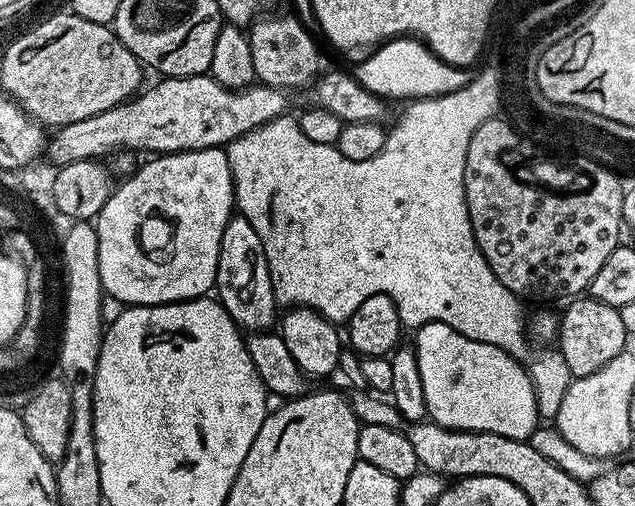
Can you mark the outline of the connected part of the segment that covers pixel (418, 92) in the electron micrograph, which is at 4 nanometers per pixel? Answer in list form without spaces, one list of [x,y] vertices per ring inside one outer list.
[[[399,36],[385,44],[379,45],[371,58],[366,58],[358,66],[356,77],[368,92],[378,95],[383,100],[390,98],[406,98],[405,100],[421,100],[436,95],[450,94],[466,87],[470,82],[467,74],[449,70],[444,65],[426,54],[414,43],[413,37]]]

